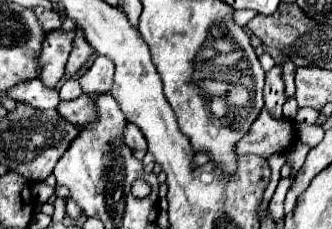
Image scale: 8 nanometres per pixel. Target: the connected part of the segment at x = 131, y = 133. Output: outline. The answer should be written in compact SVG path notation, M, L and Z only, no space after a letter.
M130 123L130 127L126 127L124 131L124 141L128 143L130 149L142 149L146 151L148 149L148 143L146 143L146 137L142 135L142 131Z

